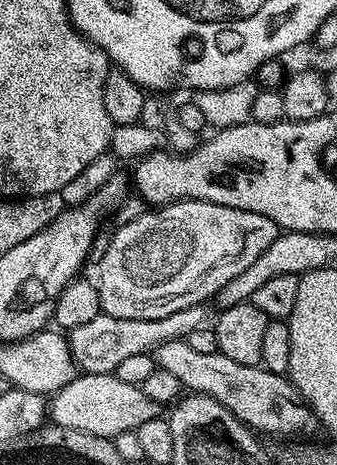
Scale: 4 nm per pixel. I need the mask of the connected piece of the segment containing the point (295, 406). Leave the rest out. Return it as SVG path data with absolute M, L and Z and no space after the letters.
M184 339L160 343L152 350L152 356L157 368L180 379L183 390L216 399L259 434L275 433L278 437L310 439L314 432L319 432L317 415L294 390L293 383L281 373L270 373L256 365L236 363L220 352L212 355L201 353L188 347Z

